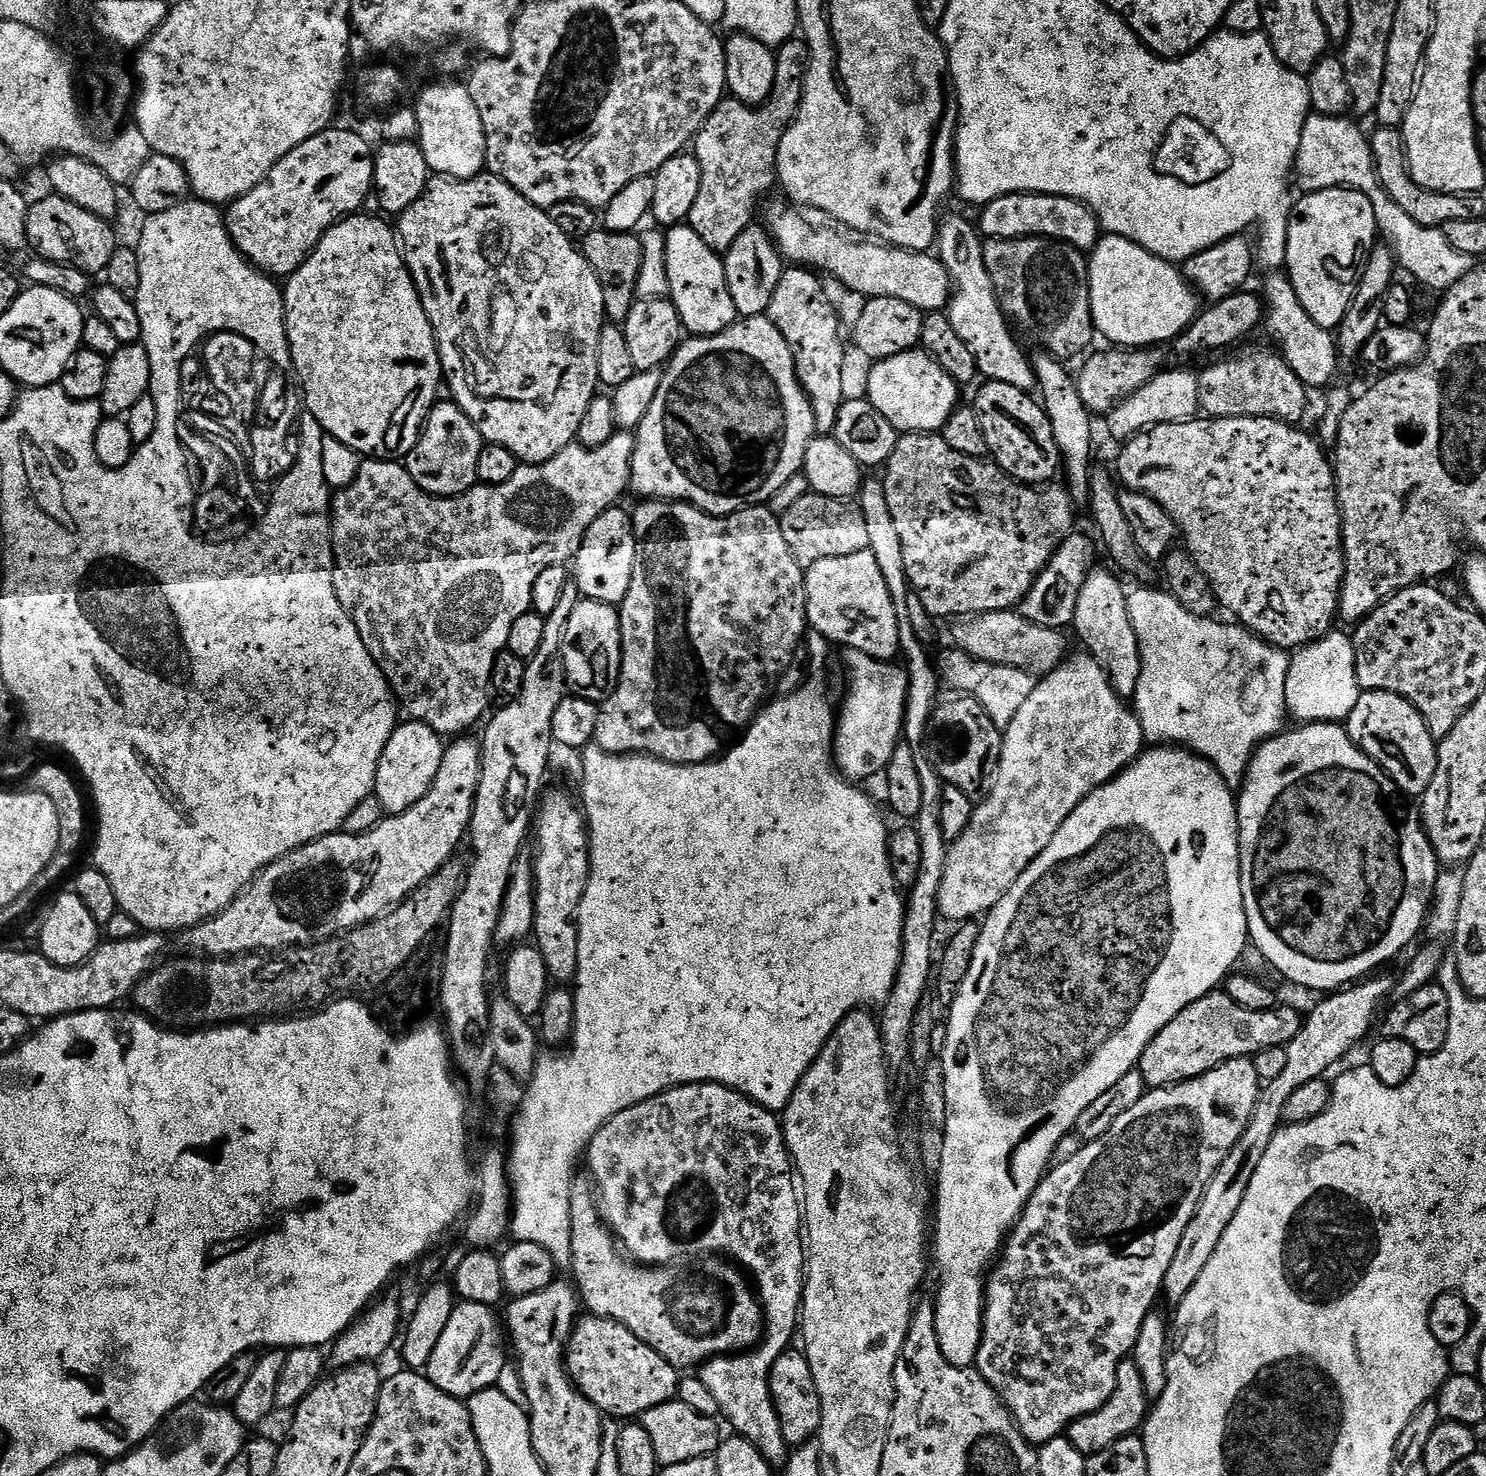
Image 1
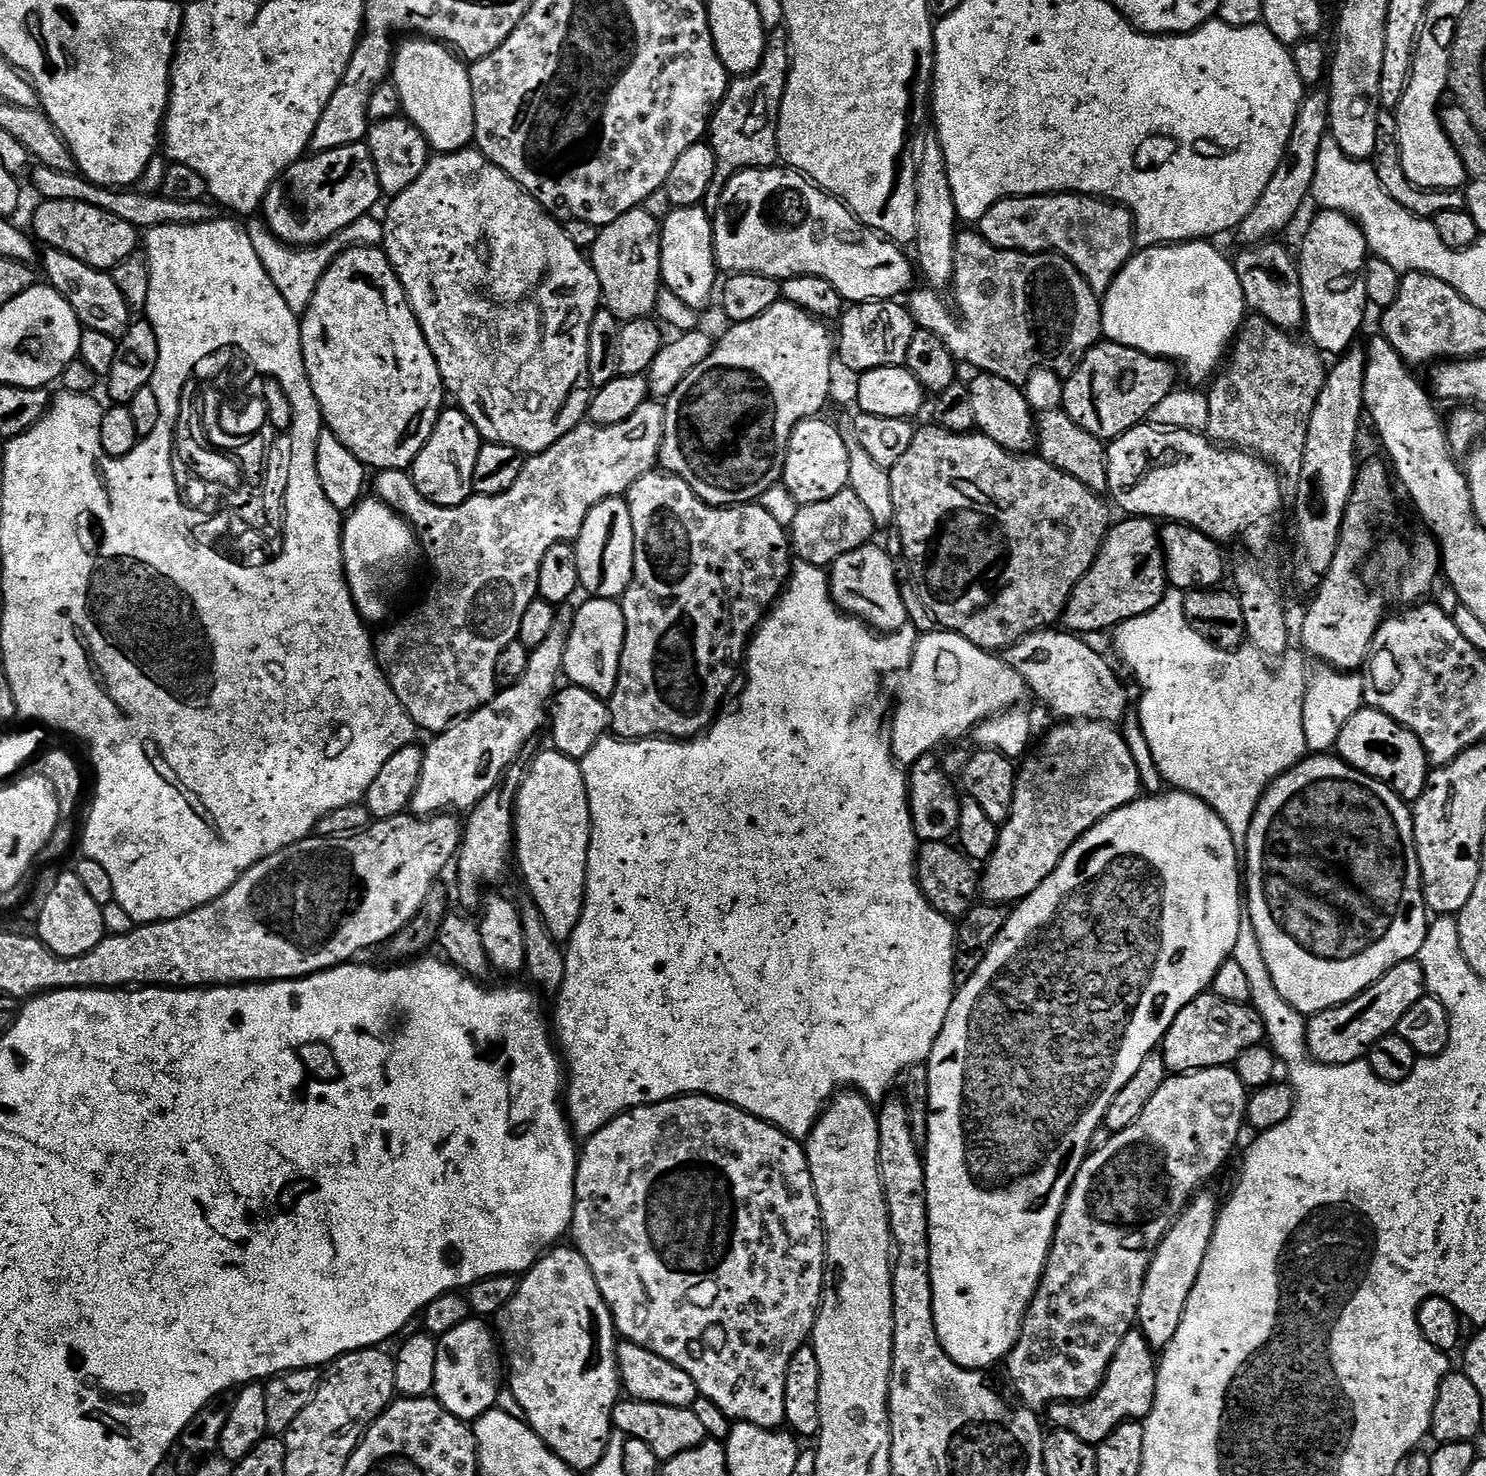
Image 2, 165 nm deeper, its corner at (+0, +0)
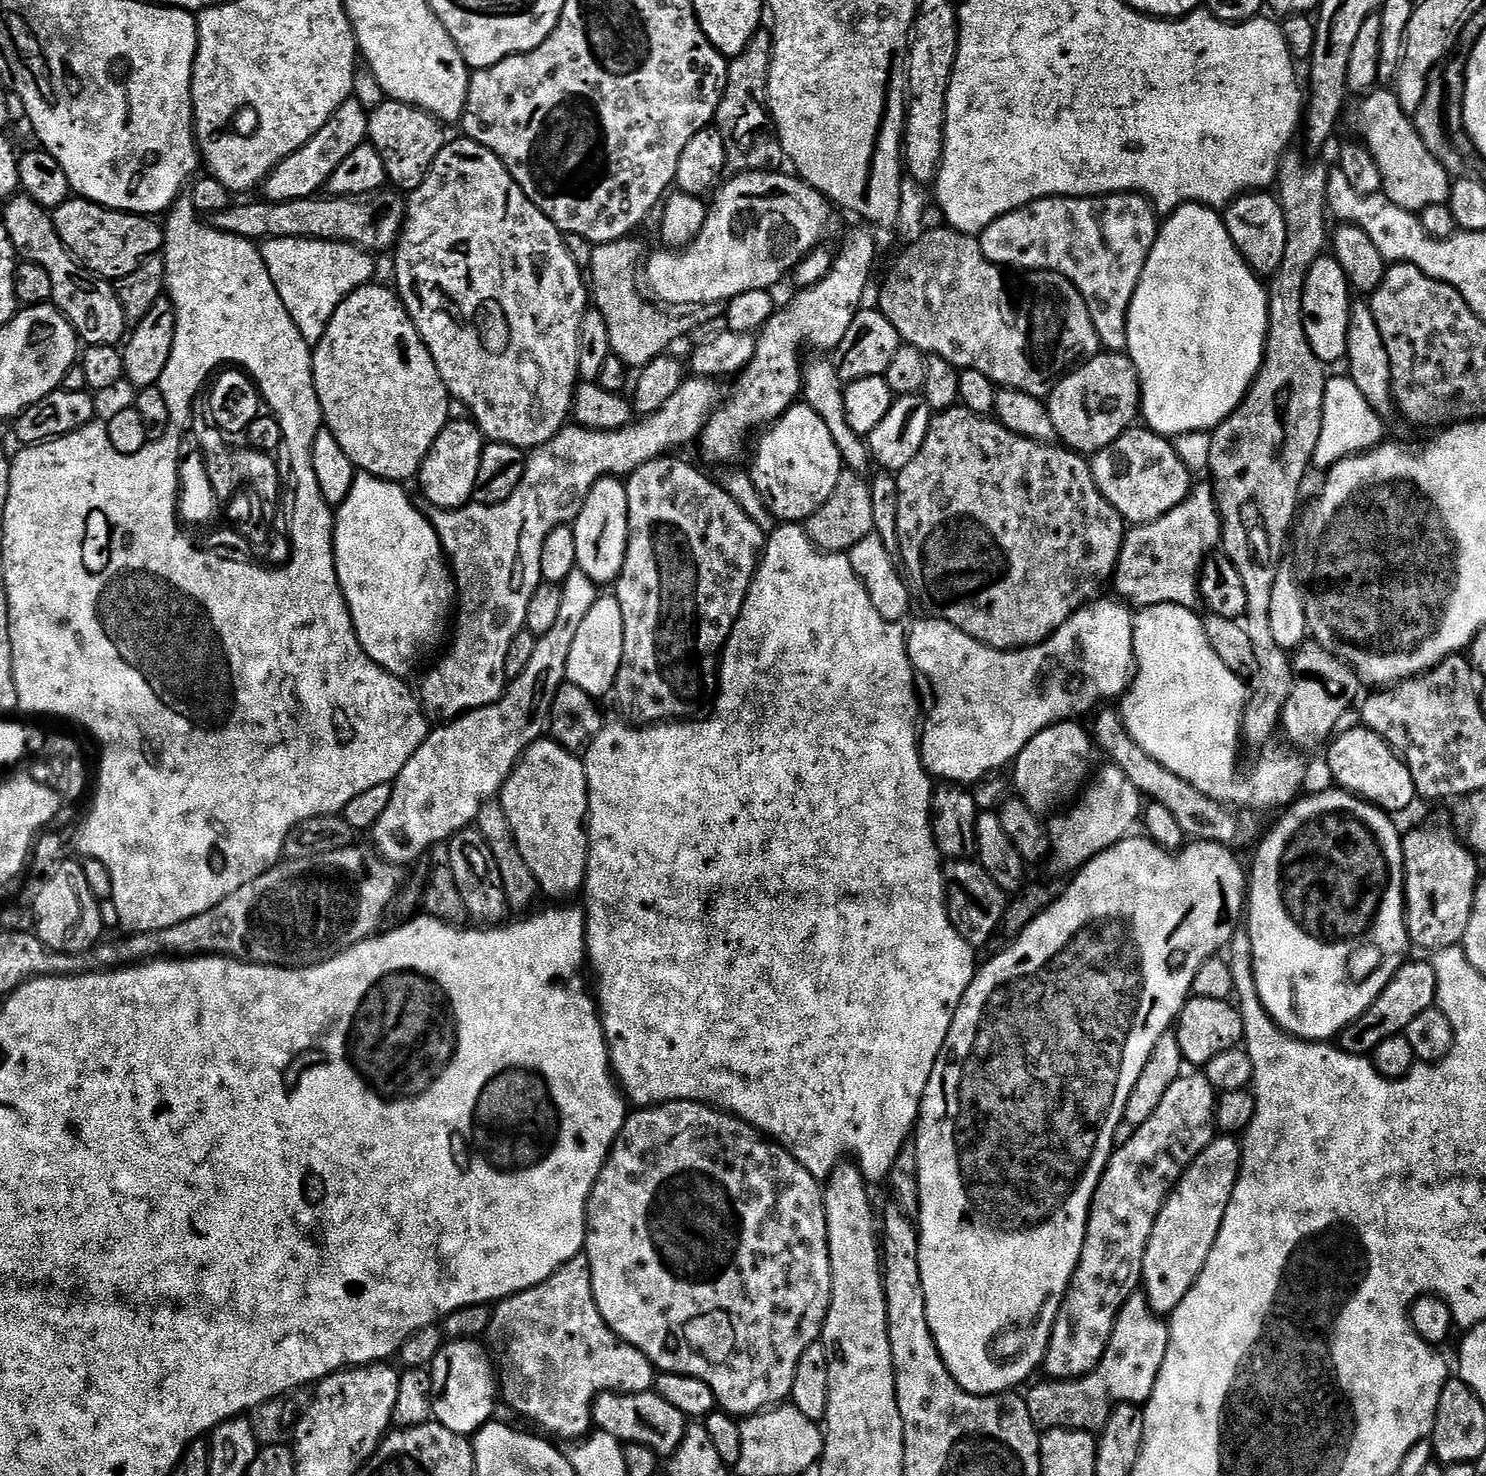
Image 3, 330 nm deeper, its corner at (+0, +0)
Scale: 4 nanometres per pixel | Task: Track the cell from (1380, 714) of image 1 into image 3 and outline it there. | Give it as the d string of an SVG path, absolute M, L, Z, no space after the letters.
M1363 726L1345 728L1327 745L1327 752L1328 768L1336 779L1333 781L1345 792L1354 792L1389 814L1404 812L1412 803L1417 803L1416 787L1410 770L1400 755L1374 730Z

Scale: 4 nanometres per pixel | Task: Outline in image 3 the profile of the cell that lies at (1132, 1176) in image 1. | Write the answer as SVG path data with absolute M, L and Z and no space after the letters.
M1181 1074L1174 1082L1174 1086L1170 1086L1170 1090L1166 1090L1166 1094L1162 1097L1162 1103L1158 1105L1158 1110L1154 1110L1154 1114L1150 1114L1150 1118L1137 1127L1136 1133L1130 1138L1125 1145L1117 1147L1112 1153L1112 1157L1108 1159L1108 1169L1102 1174L1102 1178L1098 1182L1098 1190L1094 1194L1094 1202L1092 1209L1088 1215L1088 1225L1086 1226L1086 1242L1082 1246L1082 1254L1078 1258L1078 1266L1072 1275L1070 1286L1064 1295L1062 1306L1058 1310L1058 1318L1054 1322L1054 1330L1050 1334L1050 1342L1048 1349L1044 1355L1043 1371L1048 1371L1047 1375L1052 1378L1075 1378L1084 1376L1087 1372L1092 1372L1098 1366L1098 1362L1102 1358L1102 1354L1106 1350L1106 1346L1110 1342L1110 1334L1114 1330L1114 1322L1118 1318L1118 1314L1122 1310L1124 1303L1129 1300L1133 1292L1141 1287L1144 1271L1142 1270L1142 1262L1146 1258L1146 1246L1150 1242L1150 1230L1154 1230L1154 1222L1158 1218L1158 1214L1162 1210L1162 1206L1168 1201L1168 1195L1172 1193L1180 1175L1187 1170L1194 1158L1198 1158L1198 1154L1202 1154L1202 1150L1206 1150L1206 1146L1211 1140L1215 1140L1218 1135L1216 1127L1216 1102L1218 1093L1212 1087L1212 1083L1208 1081L1208 1077L1203 1074L1197 1076L1188 1076L1189 1074Z

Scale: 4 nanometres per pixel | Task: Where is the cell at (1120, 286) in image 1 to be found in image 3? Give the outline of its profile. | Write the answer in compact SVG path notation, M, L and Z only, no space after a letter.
M1181 204L1165 220L1168 221L1165 224L1163 221L1159 225L1156 241L1150 250L1150 258L1146 258L1142 278L1138 278L1138 286L1130 302L1126 355L1134 362L1140 379L1143 423L1159 436L1173 438L1190 432L1207 432L1217 428L1244 401L1245 394L1248 393L1256 380L1256 375L1260 372L1260 367L1264 364L1264 352L1268 348L1268 290L1265 281L1257 276L1244 260L1238 246L1234 246L1224 225L1224 217L1217 209L1207 208L1205 204Z

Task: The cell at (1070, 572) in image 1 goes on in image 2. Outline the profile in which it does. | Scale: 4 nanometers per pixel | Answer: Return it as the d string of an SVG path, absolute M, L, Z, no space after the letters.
M1124 518L1121 524L1113 523L1100 547L1096 561L1078 582L1078 586L1064 608L1062 624L1073 634L1115 630L1130 618L1138 618L1158 602L1162 602L1169 587L1168 573L1164 571L1164 552L1160 548L1157 525L1148 518Z

